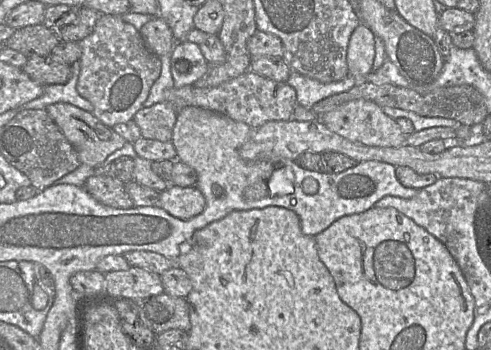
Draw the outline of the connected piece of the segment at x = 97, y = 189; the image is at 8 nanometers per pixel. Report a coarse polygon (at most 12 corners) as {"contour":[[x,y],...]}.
{"contour":[[106,175],[90,176],[85,190],[98,202],[130,209],[125,184]]}

